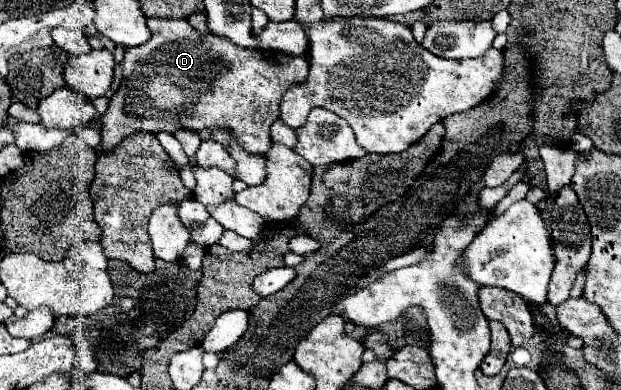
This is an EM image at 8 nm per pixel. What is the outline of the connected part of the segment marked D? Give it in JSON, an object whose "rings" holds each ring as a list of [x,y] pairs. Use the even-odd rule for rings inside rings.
{"rings":[[[148,18],[148,28],[152,32],[150,40],[126,48],[124,52],[124,78],[118,92],[110,98],[110,106],[102,116],[102,142],[100,152],[112,152],[128,134],[134,132],[168,132],[174,134],[180,128],[200,132],[208,128],[224,128],[236,138],[236,142],[250,154],[264,154],[270,150],[270,126],[280,116],[280,100],[294,84],[306,82],[308,62],[302,56],[286,56],[266,50],[240,50],[224,38],[212,34],[198,34],[186,20],[164,20]]]}

